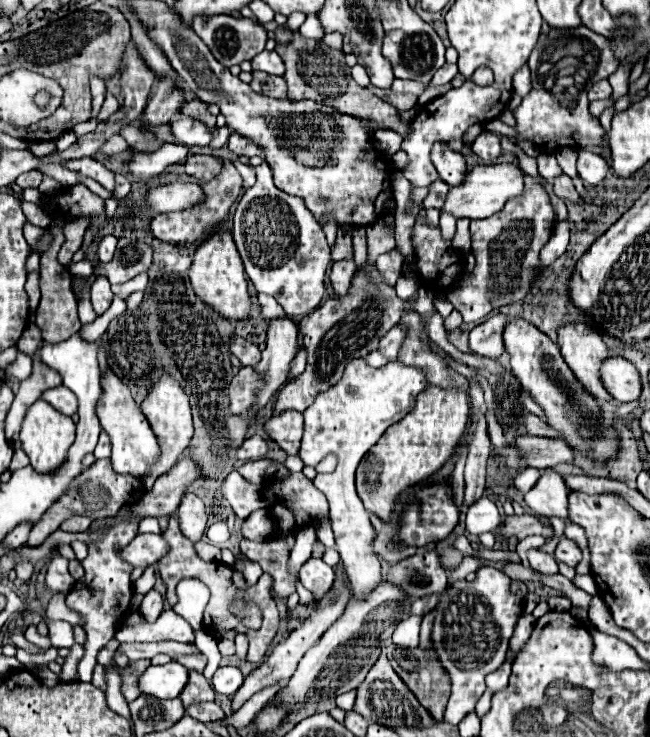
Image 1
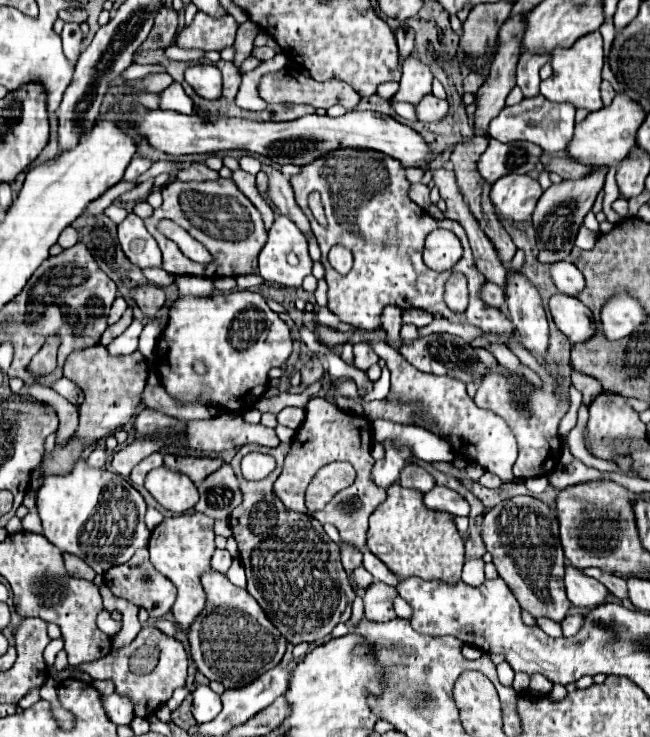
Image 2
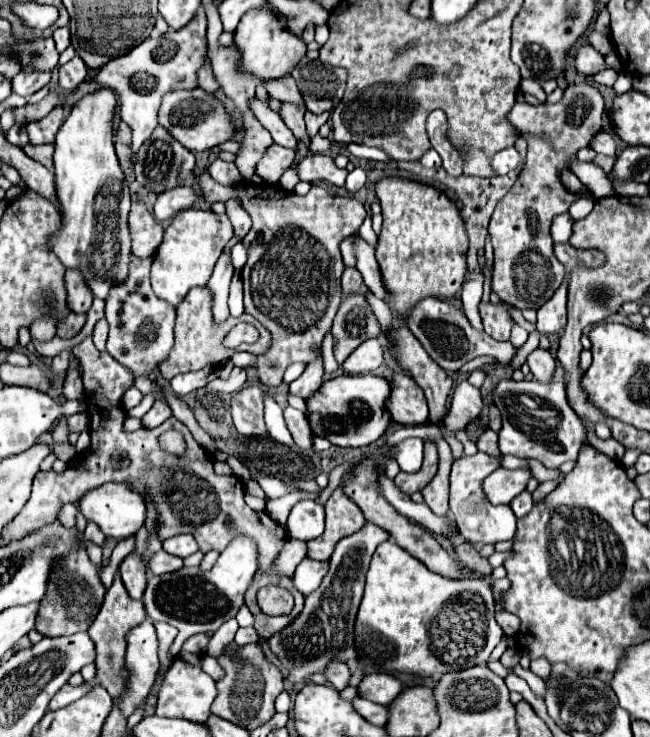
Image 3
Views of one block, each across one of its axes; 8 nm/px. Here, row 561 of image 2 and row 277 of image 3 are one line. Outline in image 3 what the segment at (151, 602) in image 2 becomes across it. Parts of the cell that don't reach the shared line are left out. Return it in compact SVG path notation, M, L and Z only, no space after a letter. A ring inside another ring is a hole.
M132 258L132 272L124 288L112 288L106 302L106 320L110 322L106 350L108 354L126 366L134 378L150 376L170 354L174 346L174 318L176 308L158 300L150 286L150 258Z

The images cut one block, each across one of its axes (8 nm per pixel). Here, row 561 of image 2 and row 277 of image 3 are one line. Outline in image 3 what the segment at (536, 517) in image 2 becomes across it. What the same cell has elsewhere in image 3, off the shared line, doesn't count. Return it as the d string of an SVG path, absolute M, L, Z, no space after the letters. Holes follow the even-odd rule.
M570 84L556 104L518 104L508 114L508 120L522 132L528 142L524 170L516 178L508 194L498 202L490 220L490 240L494 246L494 278L492 290L506 304L518 310L538 310L560 288L566 278L564 266L552 252L550 222L556 214L568 212L570 204L580 196L570 192L562 180L562 168L568 168L570 158L590 144L602 130L604 98L592 84Z

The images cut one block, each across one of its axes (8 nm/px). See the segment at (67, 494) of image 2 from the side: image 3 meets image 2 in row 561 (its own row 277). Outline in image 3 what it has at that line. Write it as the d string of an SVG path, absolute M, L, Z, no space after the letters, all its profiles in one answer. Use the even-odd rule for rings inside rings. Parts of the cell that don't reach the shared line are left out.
M96 90L94 94L86 94L70 112L62 128L56 136L54 150L54 186L58 198L60 212L60 228L48 238L48 250L56 254L64 268L78 270L94 298L106 300L110 288L120 286L128 280L128 268L132 260L132 238L128 228L128 212L130 212L130 190L124 180L124 172L118 164L114 152L114 136L112 136L112 118L116 108L116 96L112 90Z

